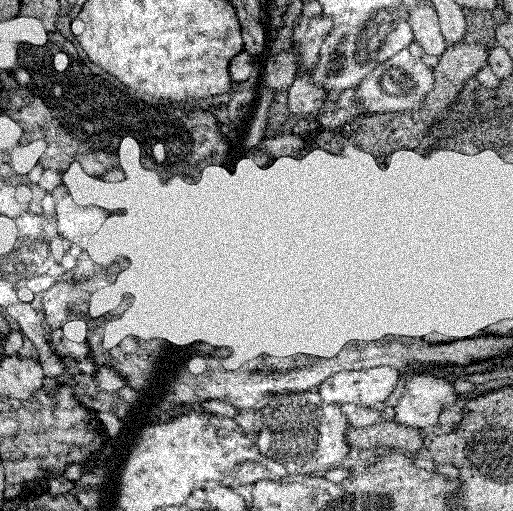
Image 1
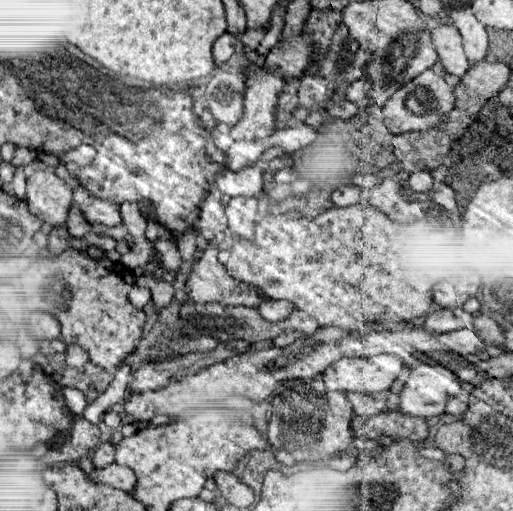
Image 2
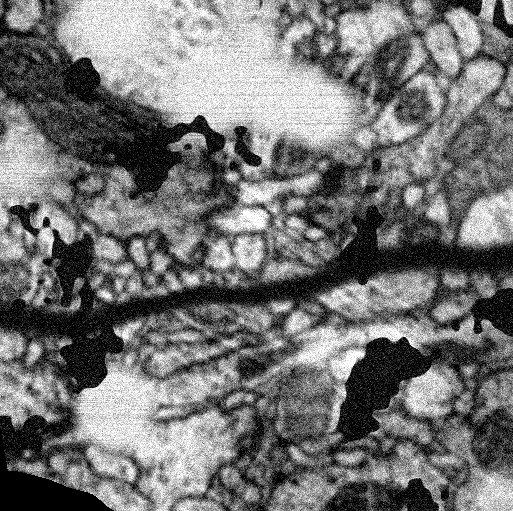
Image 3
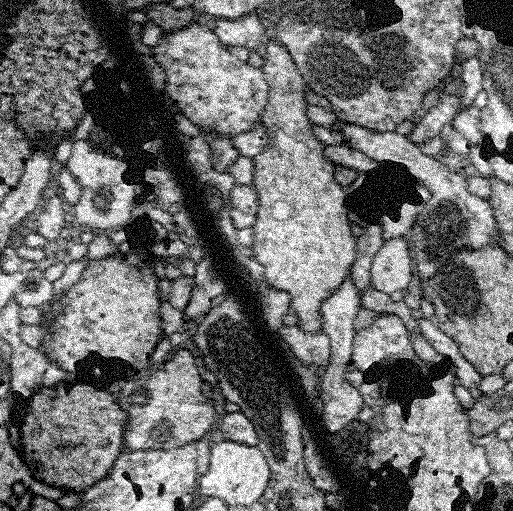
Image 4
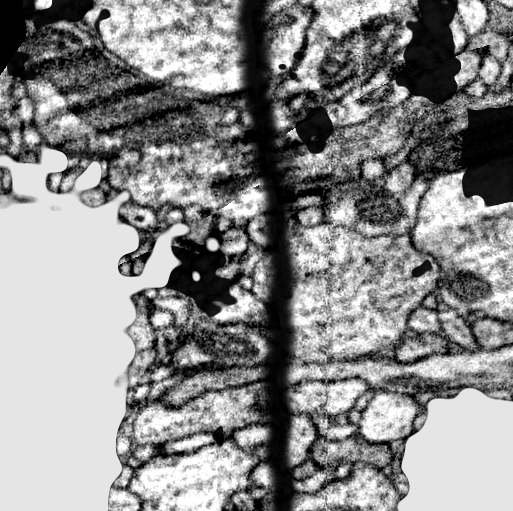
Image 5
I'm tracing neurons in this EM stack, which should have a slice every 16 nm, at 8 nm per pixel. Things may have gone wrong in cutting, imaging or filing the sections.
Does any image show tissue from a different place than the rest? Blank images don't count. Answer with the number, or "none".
4

